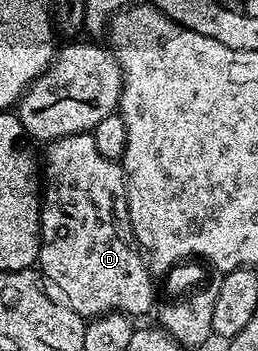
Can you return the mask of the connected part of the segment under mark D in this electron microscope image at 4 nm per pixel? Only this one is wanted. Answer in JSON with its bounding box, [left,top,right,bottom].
[37,133,157,317]

